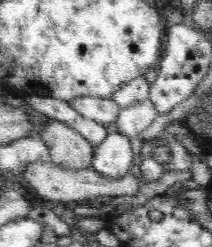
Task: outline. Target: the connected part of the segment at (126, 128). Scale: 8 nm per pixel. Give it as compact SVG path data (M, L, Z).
M151 100L133 103L128 107L120 107L116 118L117 131L129 138L135 138L155 120L157 109Z

